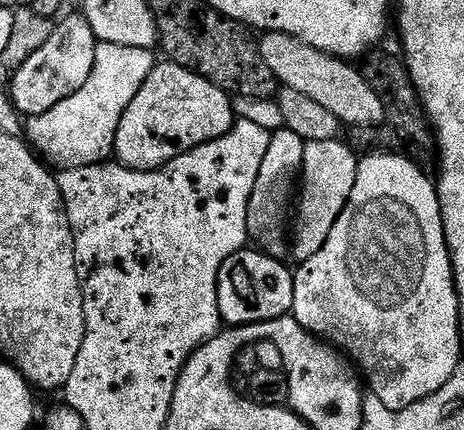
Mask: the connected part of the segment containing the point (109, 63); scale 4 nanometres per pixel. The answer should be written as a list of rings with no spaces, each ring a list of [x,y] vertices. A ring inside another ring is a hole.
[[[97,42],[94,69],[86,85],[78,89],[78,93],[66,97],[66,101],[58,101],[54,109],[31,116],[27,120],[27,142],[53,168],[65,171],[111,160],[116,150],[118,121],[122,121],[122,113],[126,113],[130,101],[138,97],[138,89],[142,89],[146,77],[156,68],[158,55],[155,54],[157,52],[152,49]]]

